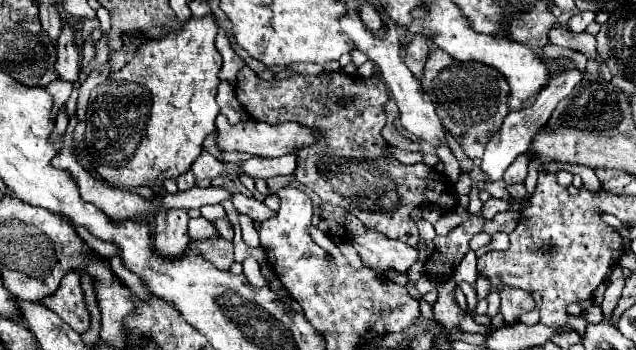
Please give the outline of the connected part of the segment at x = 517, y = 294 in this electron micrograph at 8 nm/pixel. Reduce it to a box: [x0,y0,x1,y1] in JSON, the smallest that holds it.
[501,288,536,325]

